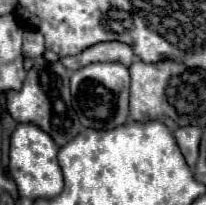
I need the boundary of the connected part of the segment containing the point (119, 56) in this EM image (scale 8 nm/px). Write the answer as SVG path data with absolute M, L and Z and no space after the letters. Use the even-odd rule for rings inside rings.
M99 42L75 56L63 56L61 62L67 66L67 70L79 70L93 62L121 62L125 66L131 66L135 62L135 52L123 42Z

